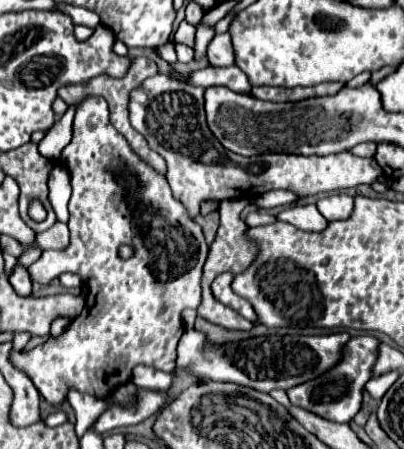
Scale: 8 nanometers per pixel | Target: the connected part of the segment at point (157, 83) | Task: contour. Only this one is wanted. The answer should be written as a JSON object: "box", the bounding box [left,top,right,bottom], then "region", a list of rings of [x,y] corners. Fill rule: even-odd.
{"box":[130,73,382,217],"region":[[[156,73],[148,77],[140,87],[136,87],[130,93],[130,123],[132,127],[146,137],[150,143],[150,149],[160,153],[166,161],[166,177],[172,187],[172,193],[184,207],[188,207],[190,215],[196,217],[200,211],[202,201],[224,201],[224,199],[238,199],[238,197],[258,197],[272,189],[288,189],[296,191],[300,197],[314,195],[314,193],[328,193],[328,191],[340,191],[350,189],[360,183],[374,183],[382,171],[376,159],[364,159],[356,157],[350,151],[326,155],[326,157],[304,157],[304,155],[288,155],[288,153],[266,153],[266,155],[254,155],[254,157],[240,157],[236,153],[230,153],[222,147],[222,143],[212,135],[212,131],[206,125],[206,113],[204,113],[204,89],[194,87],[182,81],[176,81],[168,75]]]}

